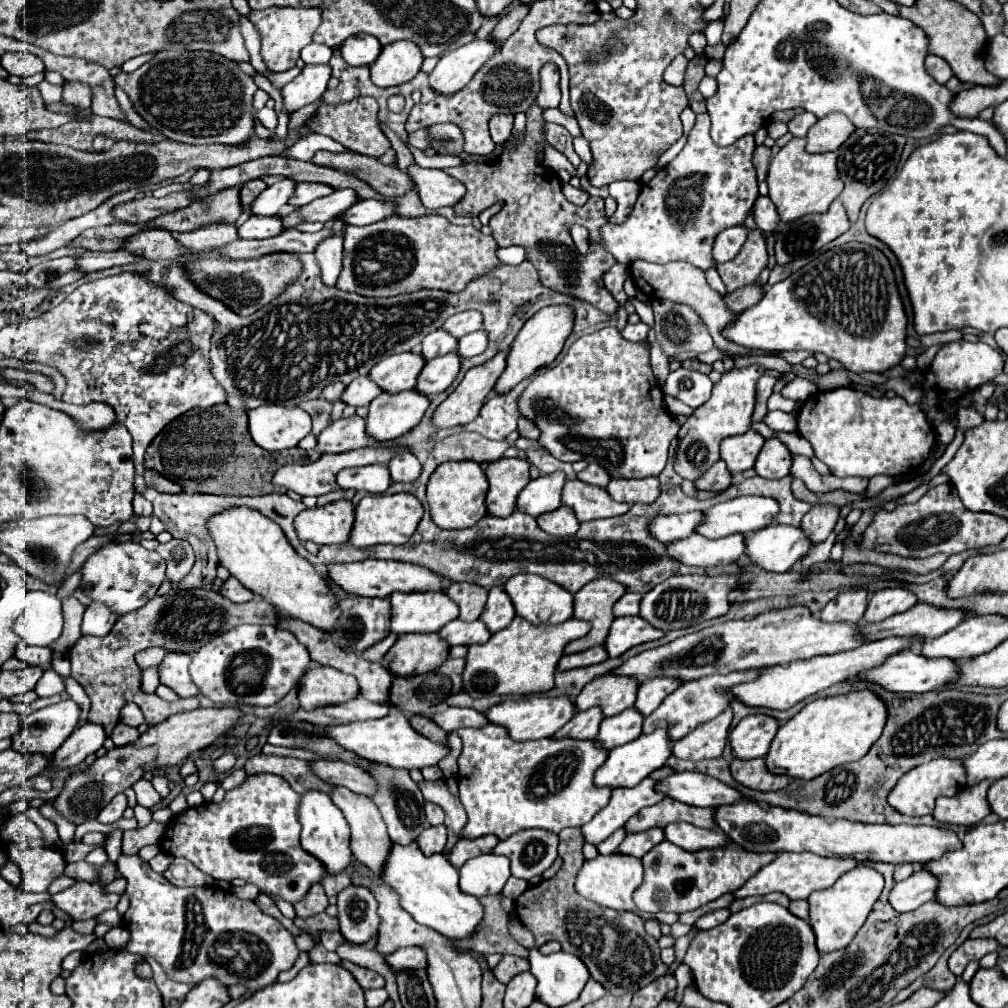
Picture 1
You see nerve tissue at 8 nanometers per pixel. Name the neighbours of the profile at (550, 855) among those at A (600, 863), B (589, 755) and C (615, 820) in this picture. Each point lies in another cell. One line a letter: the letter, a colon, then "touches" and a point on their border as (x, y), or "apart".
A: apart
B: touches (529, 828)
C: apart

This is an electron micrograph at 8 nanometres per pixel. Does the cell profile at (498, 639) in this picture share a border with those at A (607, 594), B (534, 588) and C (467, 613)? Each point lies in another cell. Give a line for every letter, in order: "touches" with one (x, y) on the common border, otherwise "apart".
A: touches (581, 636)
B: touches (541, 624)
C: apart

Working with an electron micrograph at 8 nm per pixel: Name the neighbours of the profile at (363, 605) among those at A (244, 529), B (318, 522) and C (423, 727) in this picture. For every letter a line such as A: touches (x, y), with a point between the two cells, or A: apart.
A: touches (338, 616)
B: apart
C: apart

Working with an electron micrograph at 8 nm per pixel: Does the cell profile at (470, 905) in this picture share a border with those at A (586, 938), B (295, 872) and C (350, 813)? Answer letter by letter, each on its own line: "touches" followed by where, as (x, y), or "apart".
A: apart
B: apart
C: touches (384, 859)

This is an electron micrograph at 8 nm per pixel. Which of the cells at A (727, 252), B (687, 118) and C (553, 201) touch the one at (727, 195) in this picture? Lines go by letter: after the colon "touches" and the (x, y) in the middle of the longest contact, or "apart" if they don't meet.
A: touches (716, 236)
B: touches (693, 126)
C: touches (601, 244)

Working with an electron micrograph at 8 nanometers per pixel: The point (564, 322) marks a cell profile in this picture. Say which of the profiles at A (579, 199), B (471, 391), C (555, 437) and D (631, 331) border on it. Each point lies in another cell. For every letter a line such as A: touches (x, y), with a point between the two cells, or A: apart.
A: apart
B: touches (502, 371)
C: touches (545, 366)
D: apart

